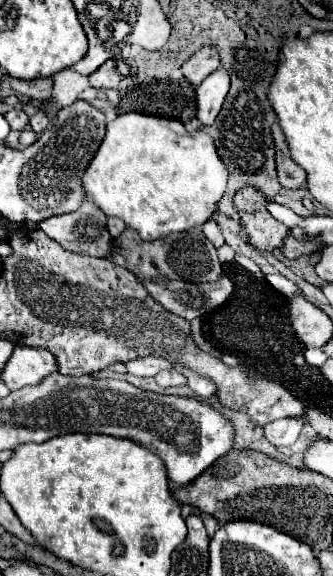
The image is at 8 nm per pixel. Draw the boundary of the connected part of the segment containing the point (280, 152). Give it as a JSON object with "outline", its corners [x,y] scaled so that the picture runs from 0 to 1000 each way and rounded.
{"outline":[[[820,215],[820,243],[826,243],[826,285],[832,285],[832,306],[838,306],[838,319],[850,326],[898,326],[916,319],[922,306],[916,306],[916,295],[886,285],[868,271],[868,257],[850,243],[850,233],[844,233],[844,222],[832,215]]]}

